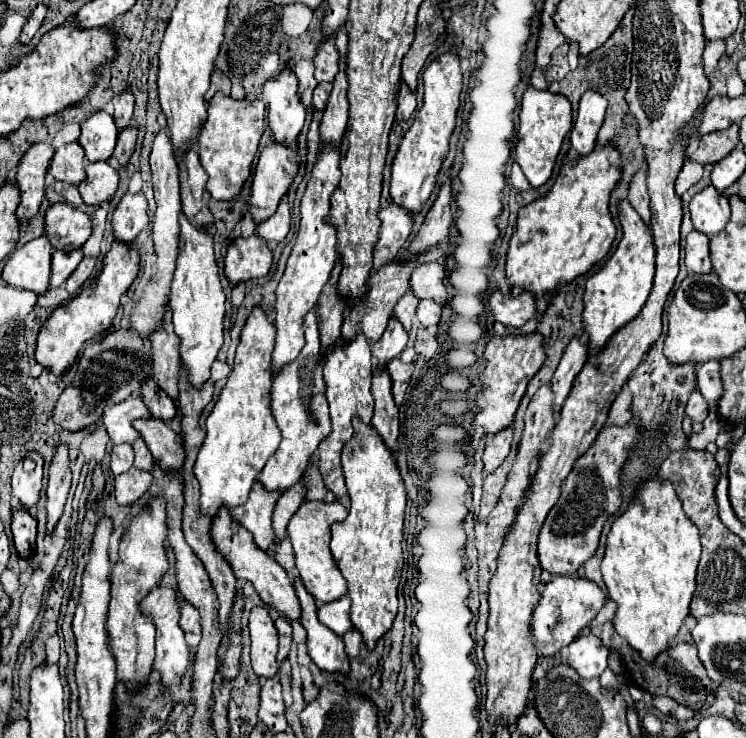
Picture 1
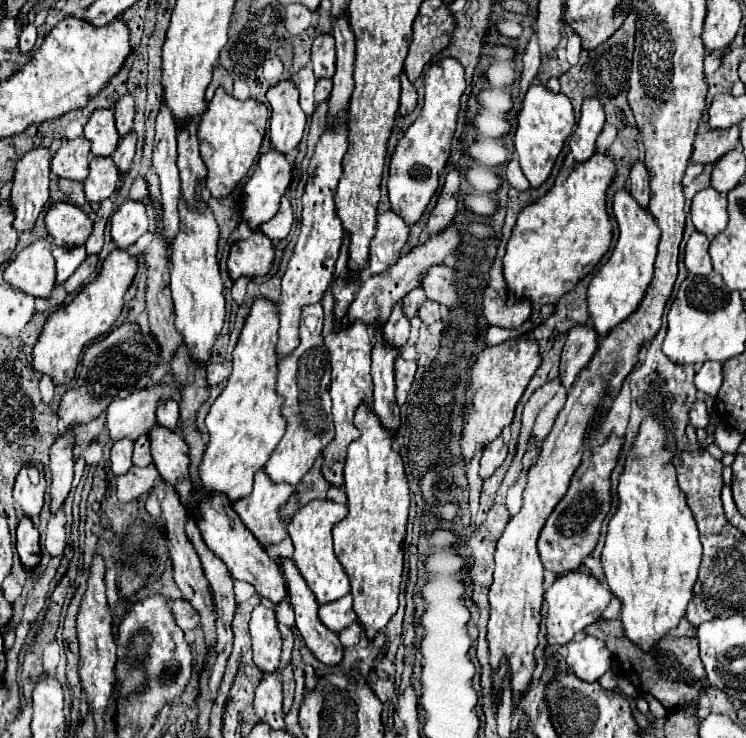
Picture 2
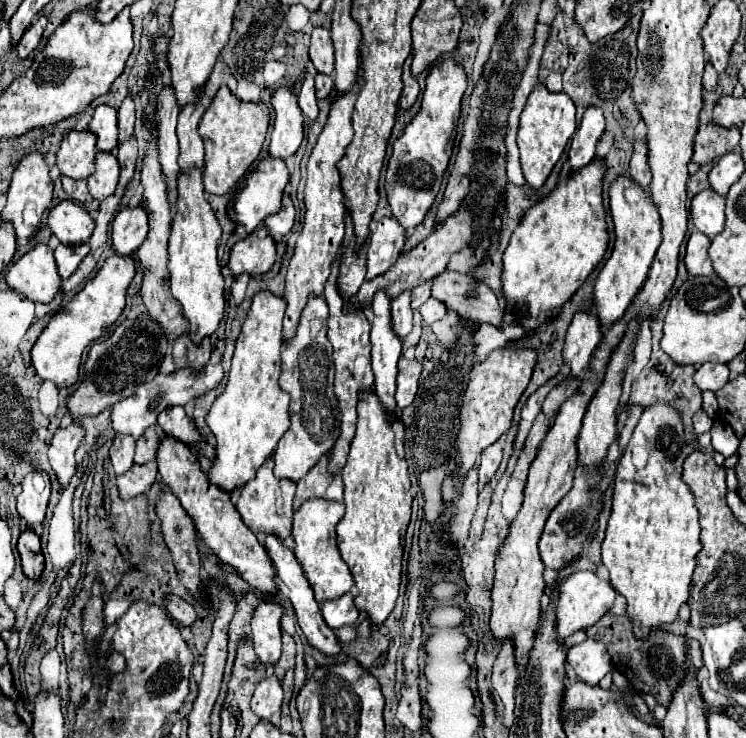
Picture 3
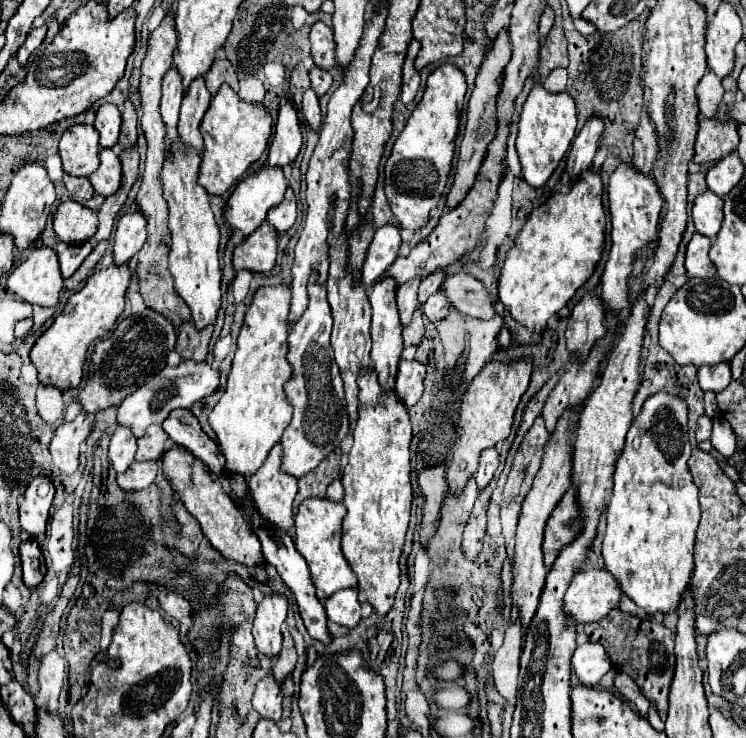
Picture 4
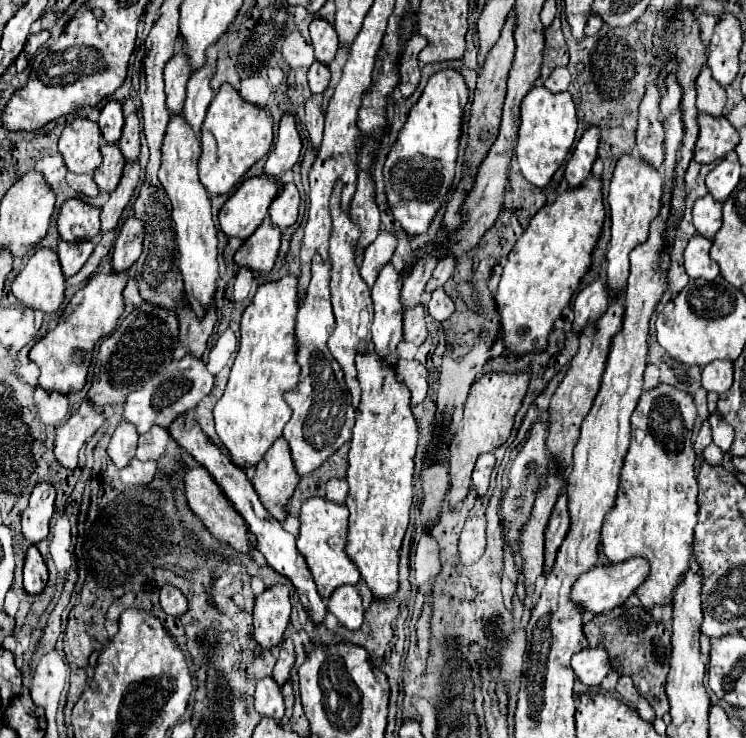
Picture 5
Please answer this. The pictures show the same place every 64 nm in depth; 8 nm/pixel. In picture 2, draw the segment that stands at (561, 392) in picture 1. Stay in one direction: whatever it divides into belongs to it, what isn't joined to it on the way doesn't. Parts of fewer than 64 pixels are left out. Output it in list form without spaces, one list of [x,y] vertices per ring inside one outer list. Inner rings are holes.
[[[576,324],[566,338],[560,362],[560,380],[566,388],[574,384],[578,372],[588,364],[592,354],[598,348],[598,334],[592,326]]]

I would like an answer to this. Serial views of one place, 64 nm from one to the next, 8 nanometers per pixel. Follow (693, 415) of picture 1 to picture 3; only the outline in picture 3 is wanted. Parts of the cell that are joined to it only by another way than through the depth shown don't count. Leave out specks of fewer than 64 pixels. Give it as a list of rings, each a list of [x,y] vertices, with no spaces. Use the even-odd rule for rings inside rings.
[[[704,410],[696,412],[694,414],[694,432],[704,434],[704,432],[710,432],[710,428],[712,428],[712,418],[708,418],[708,414]]]

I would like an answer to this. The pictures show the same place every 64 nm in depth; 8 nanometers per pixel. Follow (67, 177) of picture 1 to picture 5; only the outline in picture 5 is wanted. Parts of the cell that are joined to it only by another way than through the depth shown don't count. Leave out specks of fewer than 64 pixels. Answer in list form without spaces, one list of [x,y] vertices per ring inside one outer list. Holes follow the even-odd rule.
[[[88,118],[72,120],[58,142],[62,158],[70,172],[92,174],[102,164],[100,126]]]

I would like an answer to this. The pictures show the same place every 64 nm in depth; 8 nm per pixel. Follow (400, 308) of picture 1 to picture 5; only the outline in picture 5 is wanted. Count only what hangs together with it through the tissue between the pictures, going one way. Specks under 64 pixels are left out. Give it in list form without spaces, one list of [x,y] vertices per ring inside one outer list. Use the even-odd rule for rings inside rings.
[[[444,256],[444,258],[438,262],[438,268],[434,270],[430,282],[426,284],[426,292],[432,292],[432,290],[444,286],[444,282],[454,274],[454,268],[456,268],[456,258]]]

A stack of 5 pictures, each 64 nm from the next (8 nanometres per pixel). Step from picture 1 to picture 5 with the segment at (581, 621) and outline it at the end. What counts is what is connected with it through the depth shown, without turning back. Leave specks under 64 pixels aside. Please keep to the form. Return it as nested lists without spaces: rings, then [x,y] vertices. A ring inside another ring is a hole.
[[[632,556],[632,560],[624,560],[624,564],[606,564],[606,566],[594,566],[586,574],[582,574],[574,588],[572,588],[572,600],[578,602],[584,612],[600,614],[608,612],[616,606],[622,606],[632,594],[636,594],[636,586],[640,588],[642,580],[648,578],[648,560],[640,560],[640,556]]]

